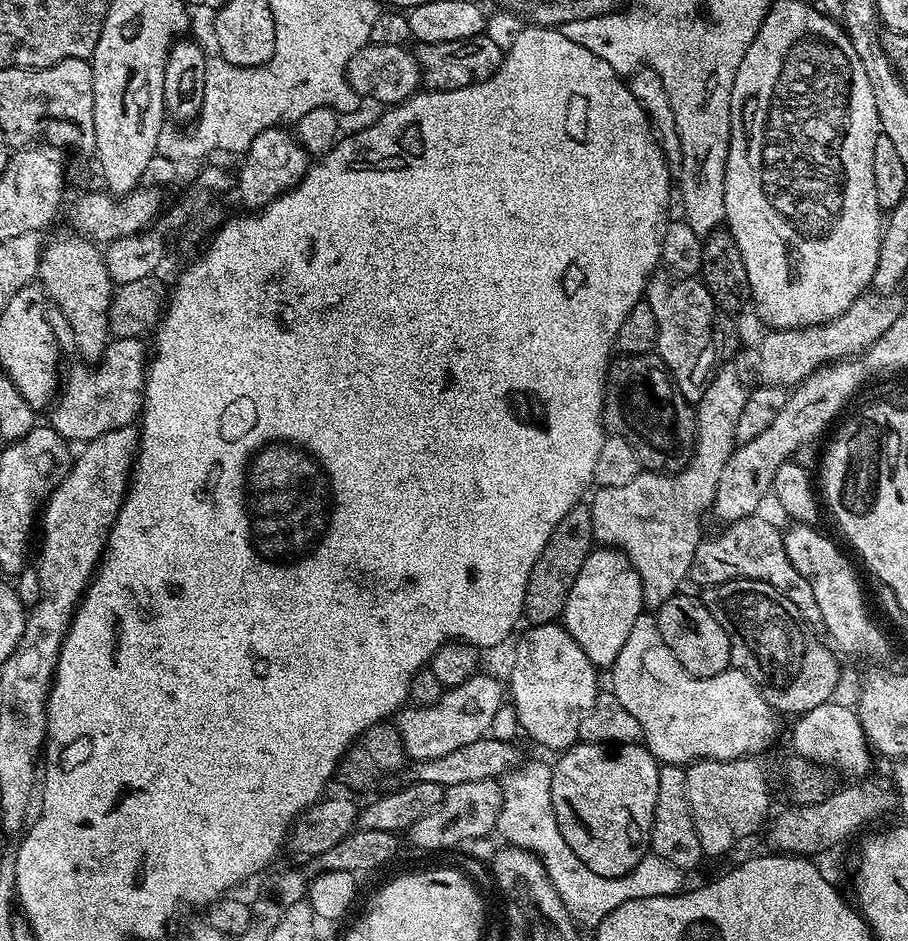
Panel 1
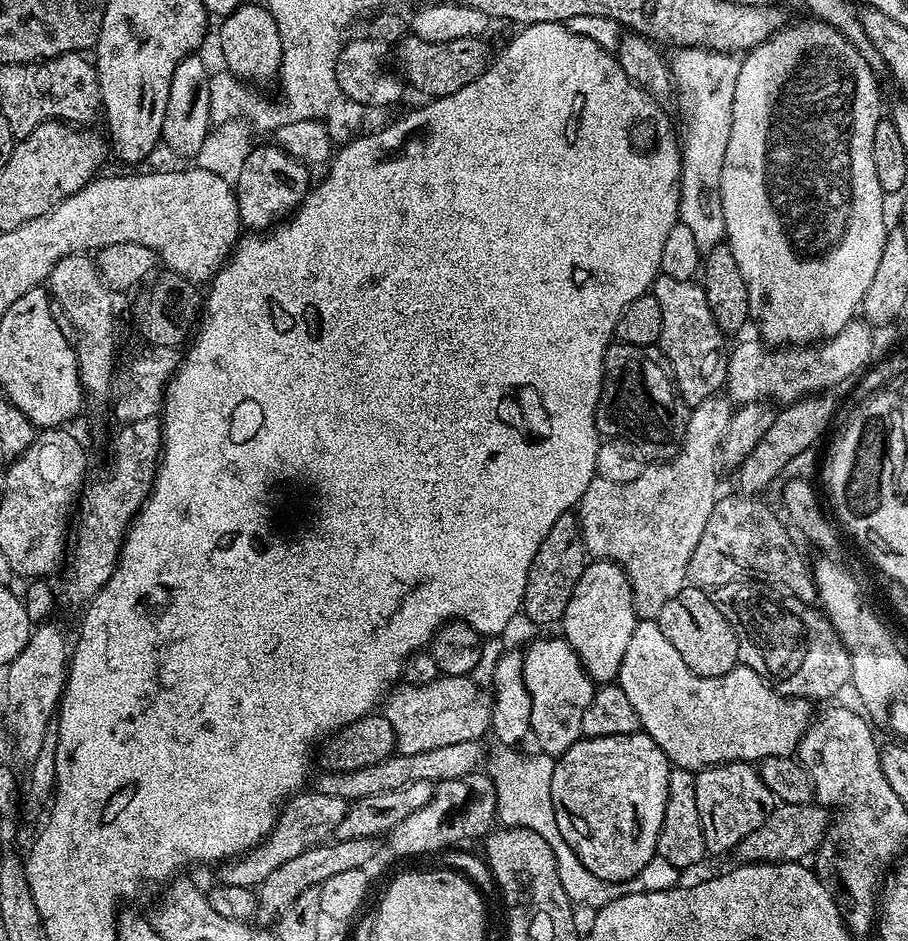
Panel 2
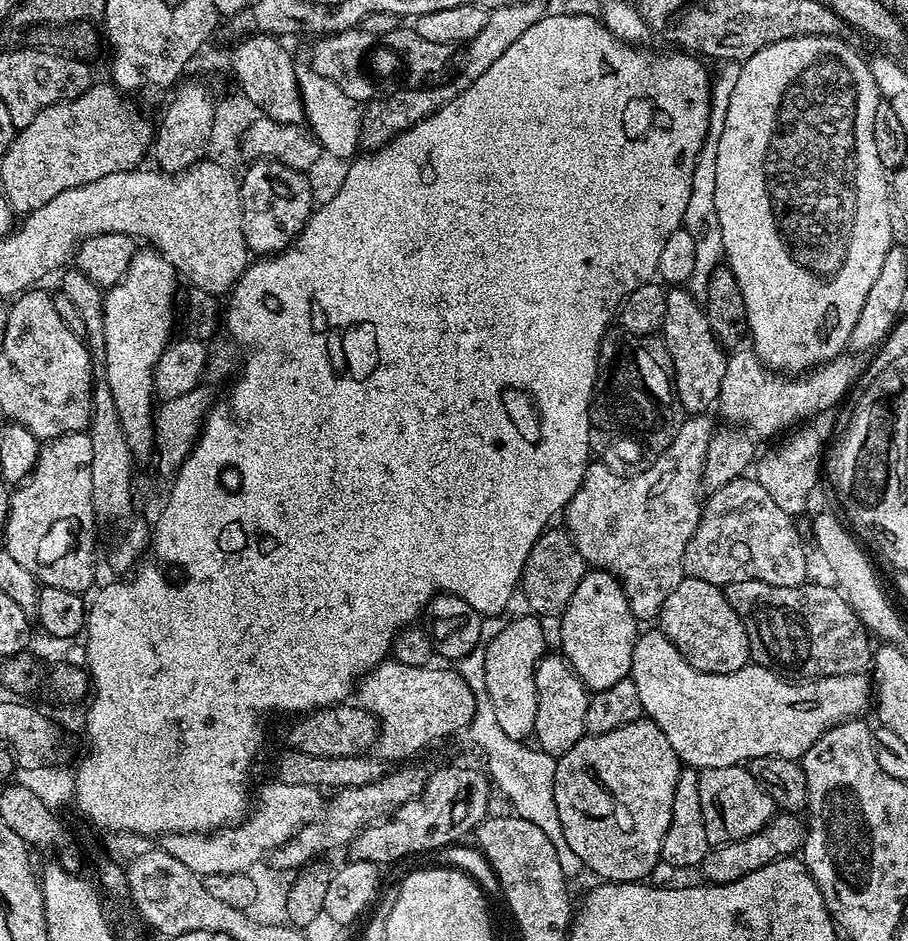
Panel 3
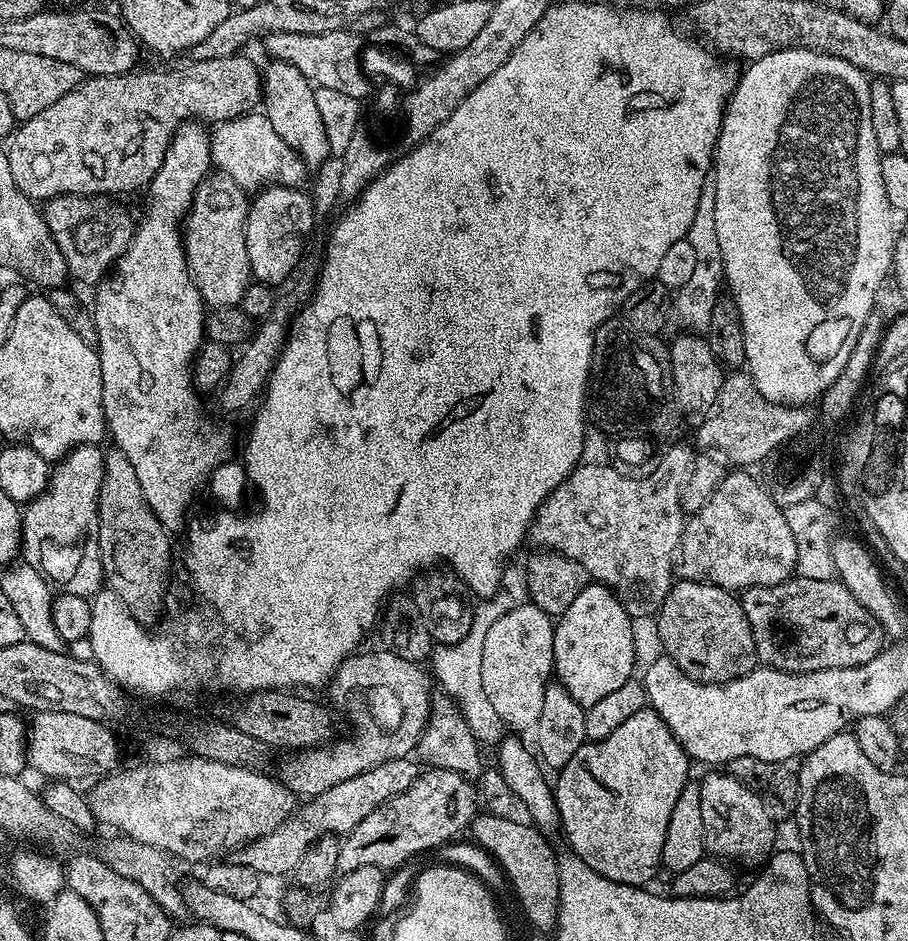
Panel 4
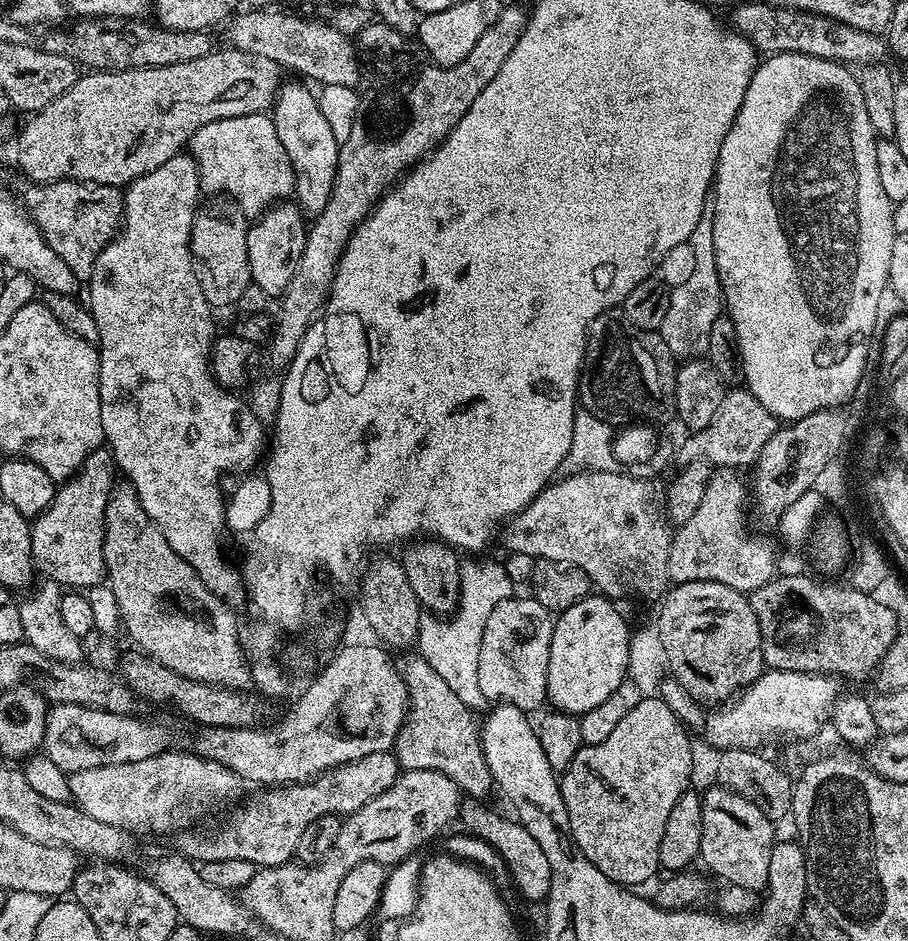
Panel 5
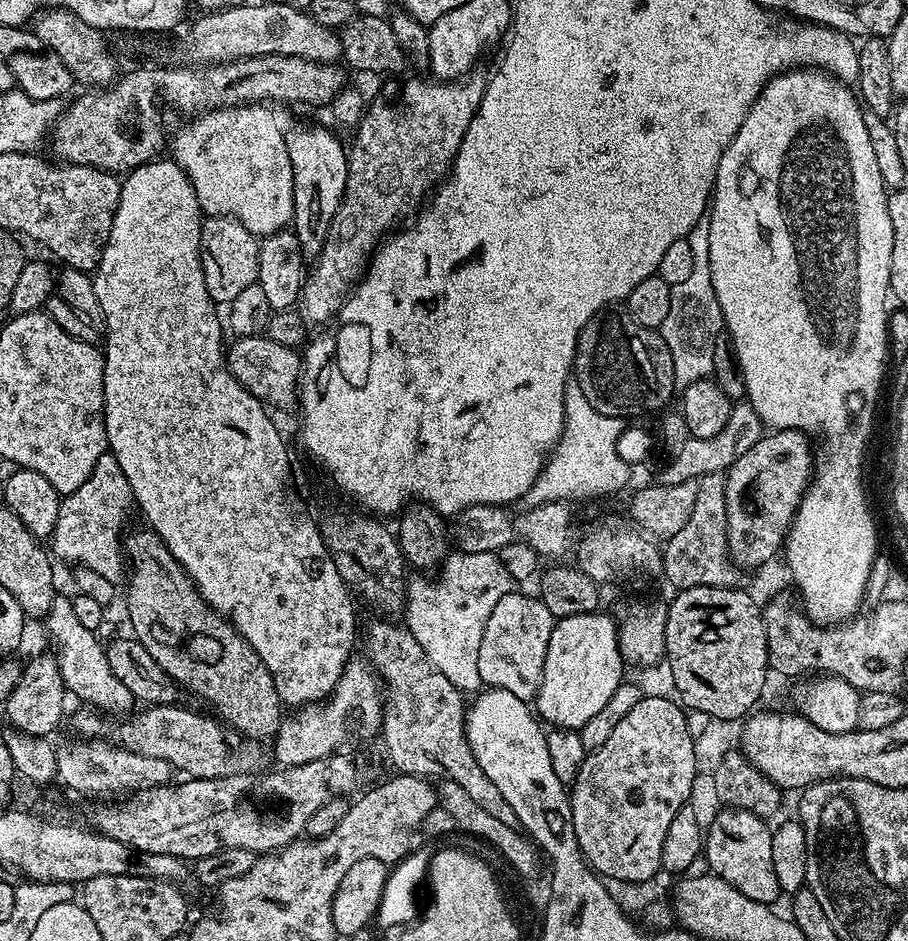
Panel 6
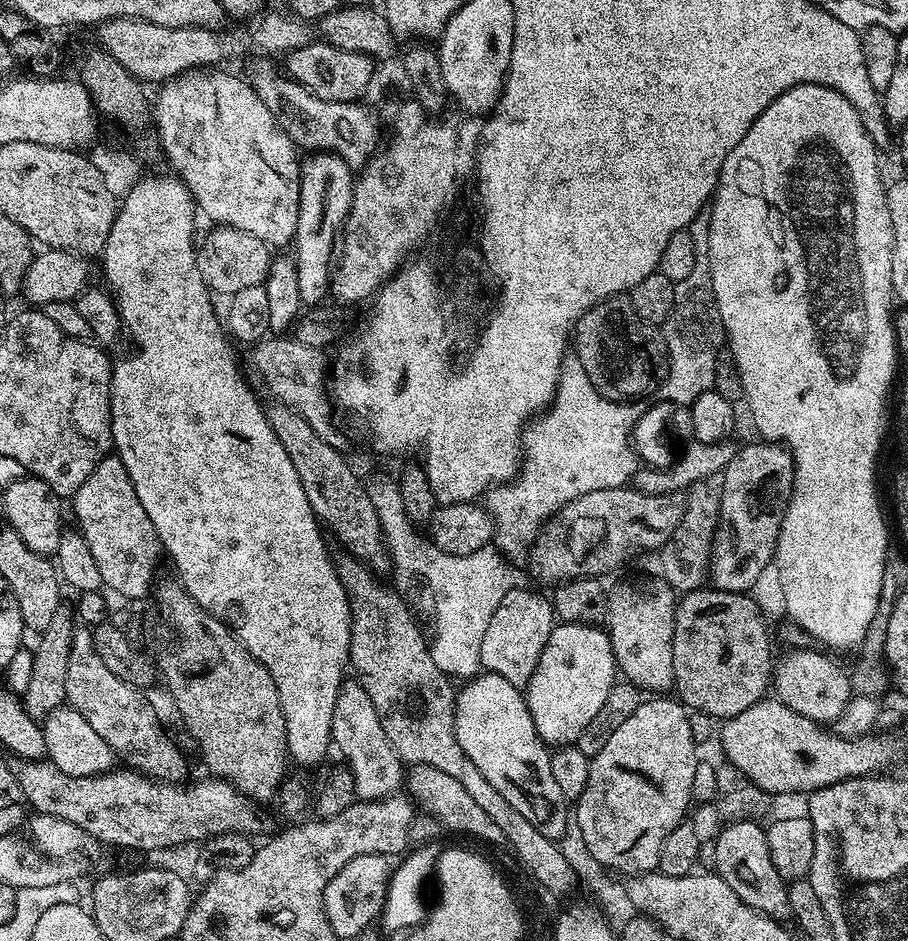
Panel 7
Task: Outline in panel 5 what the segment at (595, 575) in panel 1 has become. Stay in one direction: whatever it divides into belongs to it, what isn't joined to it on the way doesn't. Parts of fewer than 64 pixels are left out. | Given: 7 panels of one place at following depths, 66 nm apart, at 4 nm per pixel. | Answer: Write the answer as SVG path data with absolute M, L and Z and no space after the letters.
M589 594L555 617L546 699L553 709L577 718L585 716L594 706L606 702L627 677L630 625L615 606L603 594Z

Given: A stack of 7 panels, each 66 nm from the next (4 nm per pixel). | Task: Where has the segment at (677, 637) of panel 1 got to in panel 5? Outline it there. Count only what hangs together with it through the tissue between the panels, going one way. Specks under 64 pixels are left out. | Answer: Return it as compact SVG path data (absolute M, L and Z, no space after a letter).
M686 582L669 587L659 601L660 617L655 621L661 631L671 679L677 680L701 705L720 706L731 701L757 680L766 665L762 654L762 634L758 614L754 614L751 599L730 586L714 582Z

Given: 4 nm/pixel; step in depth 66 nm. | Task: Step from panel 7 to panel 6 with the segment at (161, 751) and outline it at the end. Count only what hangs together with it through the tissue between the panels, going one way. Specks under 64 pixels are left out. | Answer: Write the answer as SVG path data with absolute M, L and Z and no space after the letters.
M64 594L57 595L56 599L52 601L46 623L48 623L48 632L52 635L53 642L56 643L54 655L65 689L71 695L73 692L78 699L85 700L88 703L85 705L91 706L101 713L131 713L134 701L130 690L126 690L126 686L122 686L122 682L118 682L118 678L114 678L108 665L108 654L102 640L100 644L101 637L97 633L86 630L86 626L82 626L82 622L78 622L72 609L72 601L67 595L65 597Z

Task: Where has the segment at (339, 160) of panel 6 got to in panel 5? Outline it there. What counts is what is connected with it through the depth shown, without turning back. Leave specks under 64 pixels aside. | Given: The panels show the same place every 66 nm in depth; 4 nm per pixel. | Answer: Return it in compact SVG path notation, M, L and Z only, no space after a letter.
M281 83L270 115L274 130L278 130L278 142L282 142L282 150L286 150L286 158L290 158L294 170L295 203L305 217L315 218L322 214L322 210L326 210L326 204L330 202L338 170L340 143L330 131L330 122L326 122L326 117L322 114L317 93L311 92L307 83L298 83L302 84Z

